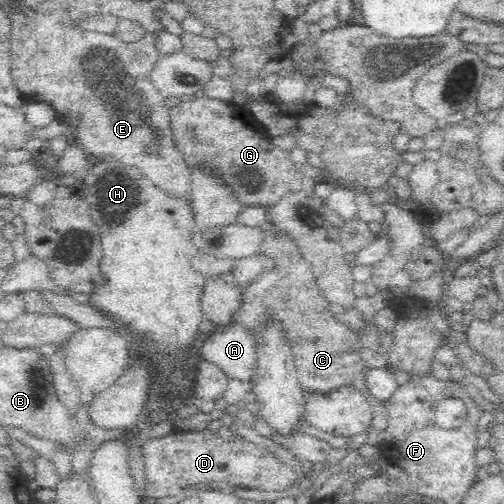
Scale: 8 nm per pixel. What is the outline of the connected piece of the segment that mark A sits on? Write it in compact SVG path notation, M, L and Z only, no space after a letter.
M238 323L216 328L198 343L198 356L220 367L228 378L252 382L256 374L256 341Z

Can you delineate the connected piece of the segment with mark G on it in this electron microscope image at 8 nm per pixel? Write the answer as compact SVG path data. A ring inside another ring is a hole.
M202 94L189 95L170 110L170 124L174 124L174 136L178 136L178 148L182 148L184 156L192 158L208 158L220 171L226 185L234 191L234 195L245 206L262 205L271 207L280 202L290 191L298 191L302 186L305 173L292 162L290 152L271 143L271 135L267 128L260 124L245 104L216 100Z

